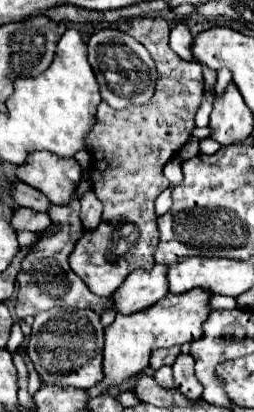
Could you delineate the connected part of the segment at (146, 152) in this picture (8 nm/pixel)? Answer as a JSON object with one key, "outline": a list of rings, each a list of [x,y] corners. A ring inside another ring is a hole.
{"outline":[[[163,17],[129,19],[119,25],[119,29],[147,47],[155,59],[159,79],[155,95],[145,105],[117,111],[107,107],[107,103],[101,103],[97,109],[97,123],[87,135],[87,151],[93,155],[91,181],[95,195],[103,203],[103,215],[99,227],[85,231],[79,239],[69,255],[69,265],[85,285],[101,297],[109,297],[131,271],[151,271],[155,265],[153,253],[159,245],[159,231],[153,201],[169,187],[161,169],[189,139],[189,133],[195,127],[193,117],[203,97],[201,65],[183,61],[171,51],[169,23]]]}

